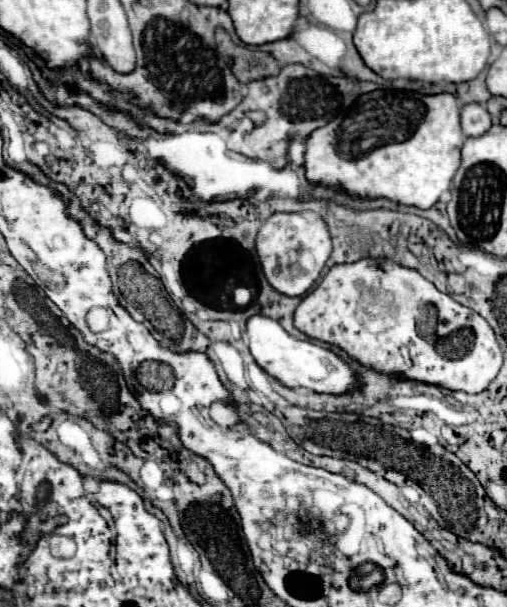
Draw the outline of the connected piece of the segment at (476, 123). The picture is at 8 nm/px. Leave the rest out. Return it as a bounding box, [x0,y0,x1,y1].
[461,103,491,137]

